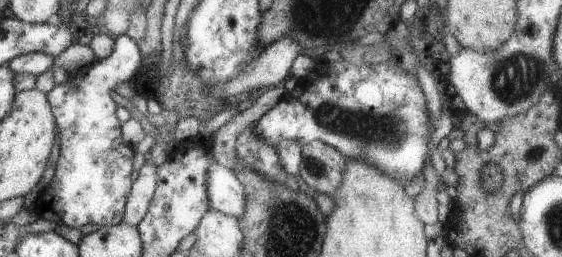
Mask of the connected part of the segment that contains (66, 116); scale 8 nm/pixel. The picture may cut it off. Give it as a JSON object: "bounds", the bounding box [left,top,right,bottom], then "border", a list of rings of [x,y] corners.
{"bounds":[36,34,143,228],"border":[[[126,34],[118,35],[108,57],[66,72],[66,80],[45,94],[58,128],[59,155],[47,187],[50,198],[45,198],[46,210],[40,200],[36,204],[38,218],[46,216],[56,224],[72,228],[88,223],[103,227],[121,222],[131,189],[128,176],[132,172],[134,148],[123,141],[112,92],[120,82],[133,80],[143,60],[136,41]]]}

